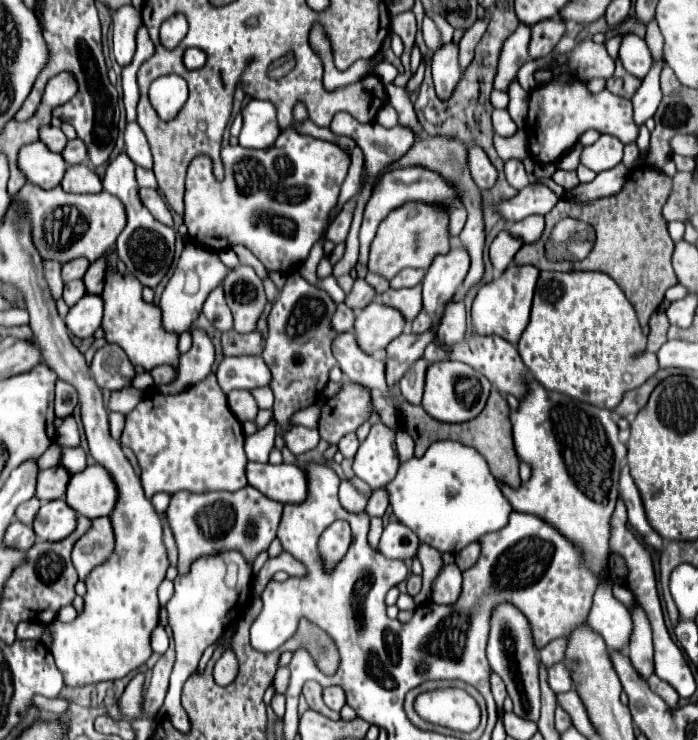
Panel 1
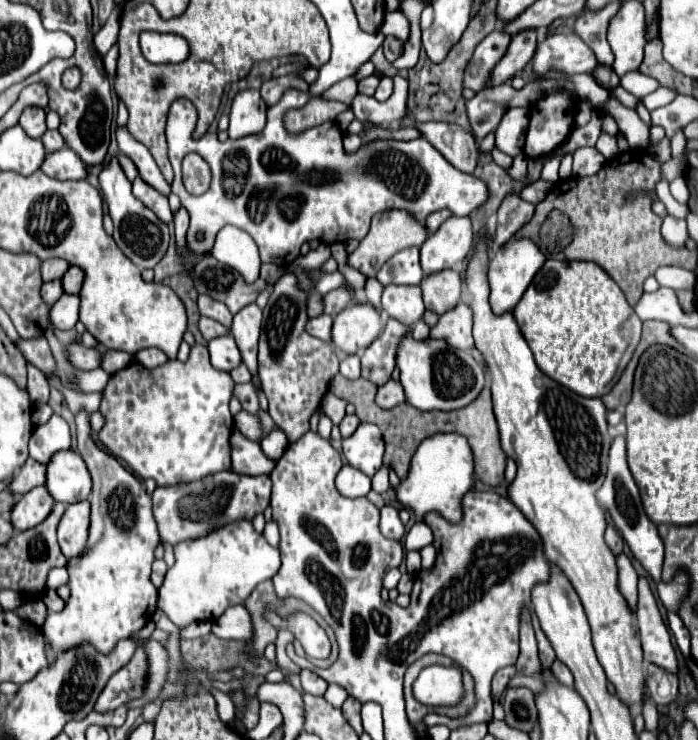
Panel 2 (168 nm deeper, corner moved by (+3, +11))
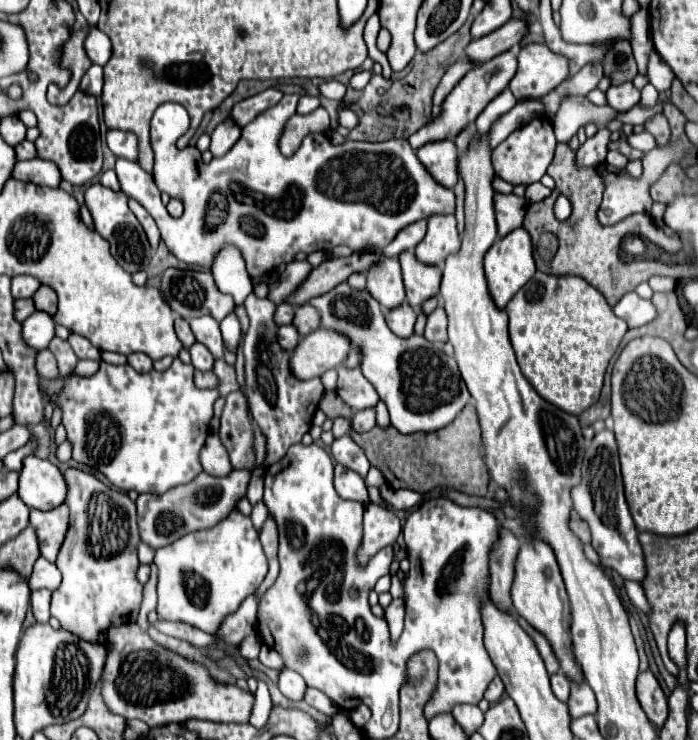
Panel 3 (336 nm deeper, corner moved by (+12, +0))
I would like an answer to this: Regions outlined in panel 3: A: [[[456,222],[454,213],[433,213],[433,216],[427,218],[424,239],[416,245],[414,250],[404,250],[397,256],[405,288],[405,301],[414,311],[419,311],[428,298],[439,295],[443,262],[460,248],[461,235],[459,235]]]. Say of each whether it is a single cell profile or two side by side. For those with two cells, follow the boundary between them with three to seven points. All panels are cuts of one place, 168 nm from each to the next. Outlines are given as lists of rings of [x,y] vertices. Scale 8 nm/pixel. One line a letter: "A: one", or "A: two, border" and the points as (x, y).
A: two, border (414, 250), (414, 254), (423, 263), (441, 266)

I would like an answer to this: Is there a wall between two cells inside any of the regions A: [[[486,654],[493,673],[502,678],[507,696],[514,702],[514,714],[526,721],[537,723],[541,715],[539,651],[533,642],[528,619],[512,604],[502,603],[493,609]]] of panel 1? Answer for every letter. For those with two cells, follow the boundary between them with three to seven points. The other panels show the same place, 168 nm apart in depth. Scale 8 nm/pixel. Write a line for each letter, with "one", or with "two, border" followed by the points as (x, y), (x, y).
A: one

